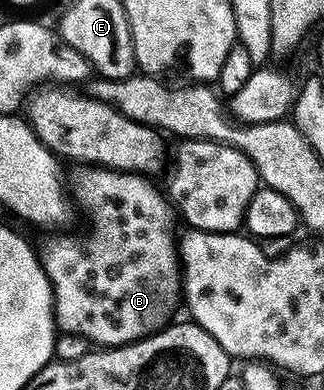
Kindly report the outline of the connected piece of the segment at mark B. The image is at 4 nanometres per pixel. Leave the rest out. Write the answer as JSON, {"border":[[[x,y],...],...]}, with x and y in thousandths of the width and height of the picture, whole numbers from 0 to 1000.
{"border":[[[235,423],[222,431],[222,459],[216,449],[216,500],[228,513],[231,528],[259,541],[272,541],[272,605],[262,613],[219,613],[210,597],[173,597],[164,613],[139,618],[117,633],[123,674],[136,682],[142,710],[160,733],[160,797],[173,805],[176,841],[204,859],[250,859],[272,872],[275,882],[293,885],[309,895],[340,890],[373,890],[392,879],[420,879],[451,859],[466,859],[485,844],[503,841],[509,831],[534,815],[531,795],[543,787],[543,767],[562,756],[562,718],[556,710],[556,656],[549,651],[549,590],[531,569],[546,569],[549,551],[519,503],[503,487],[478,479],[466,456],[438,446],[407,446],[401,438],[358,438],[336,428],[287,423]]]}

